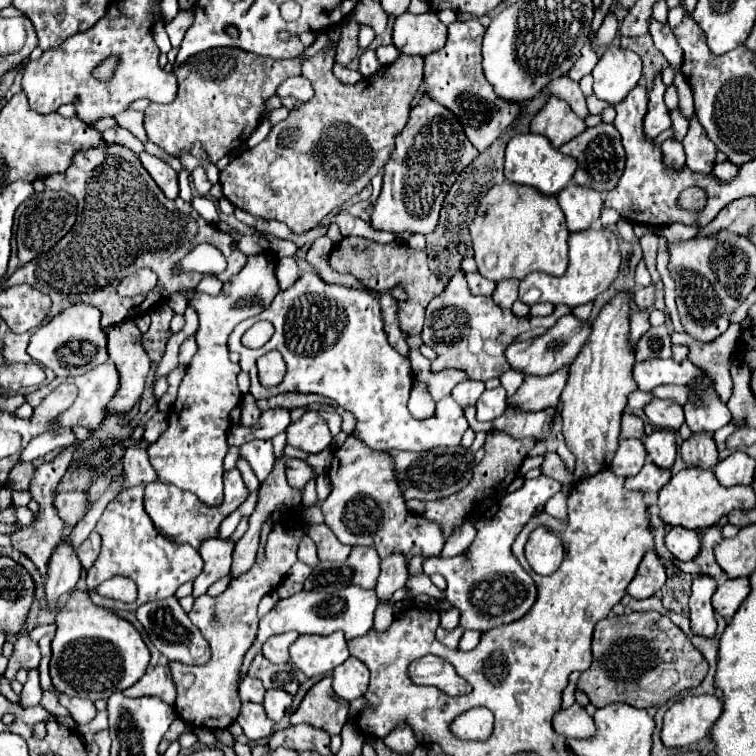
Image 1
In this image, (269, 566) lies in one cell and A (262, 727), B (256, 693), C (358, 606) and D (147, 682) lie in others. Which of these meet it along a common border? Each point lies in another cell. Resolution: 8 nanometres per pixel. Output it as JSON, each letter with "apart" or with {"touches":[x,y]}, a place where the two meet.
{"A":{"touches":[239,711]},"B":{"touches":[238,691]},"C":{"touches":[249,648]},"D":{"touches":[173,683]}}

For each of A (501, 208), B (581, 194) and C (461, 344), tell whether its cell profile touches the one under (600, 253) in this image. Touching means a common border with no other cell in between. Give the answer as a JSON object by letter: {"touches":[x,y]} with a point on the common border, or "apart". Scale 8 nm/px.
{"A":{"touches":[547,273]},"B":{"touches":[584,229]},"C":{"touches":[563,304]}}

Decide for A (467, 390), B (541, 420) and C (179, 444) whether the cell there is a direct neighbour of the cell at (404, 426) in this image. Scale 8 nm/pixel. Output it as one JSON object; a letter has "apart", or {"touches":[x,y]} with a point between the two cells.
{"A":{"touches":[456,401]},"B":{"touches":[465,417]},"C":{"touches":[250,317]}}

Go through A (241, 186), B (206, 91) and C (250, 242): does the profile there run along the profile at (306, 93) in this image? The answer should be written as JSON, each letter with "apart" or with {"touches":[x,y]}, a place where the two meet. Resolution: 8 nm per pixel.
{"A":{"touches":[311,85]},"B":{"touches":[283,81]},"C":"apart"}

